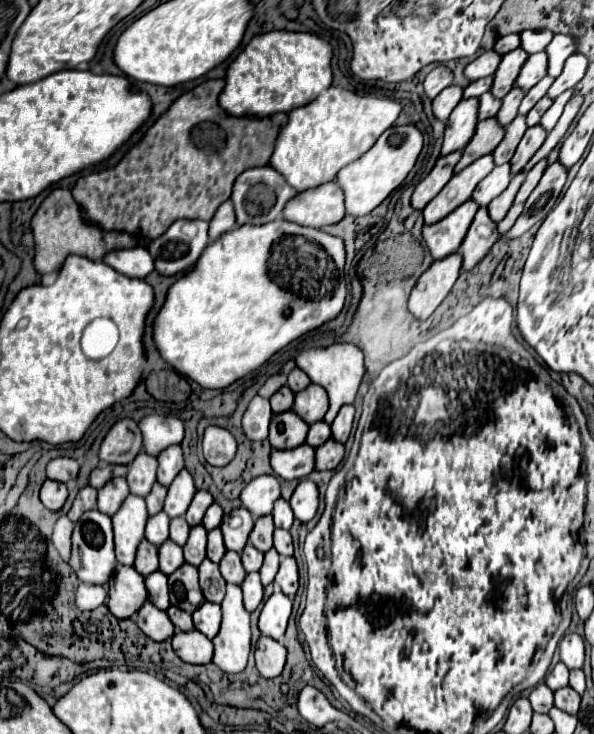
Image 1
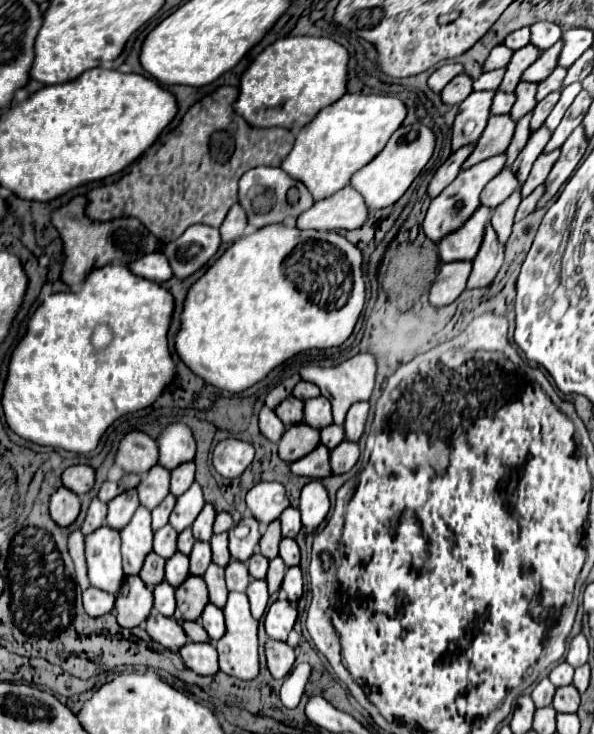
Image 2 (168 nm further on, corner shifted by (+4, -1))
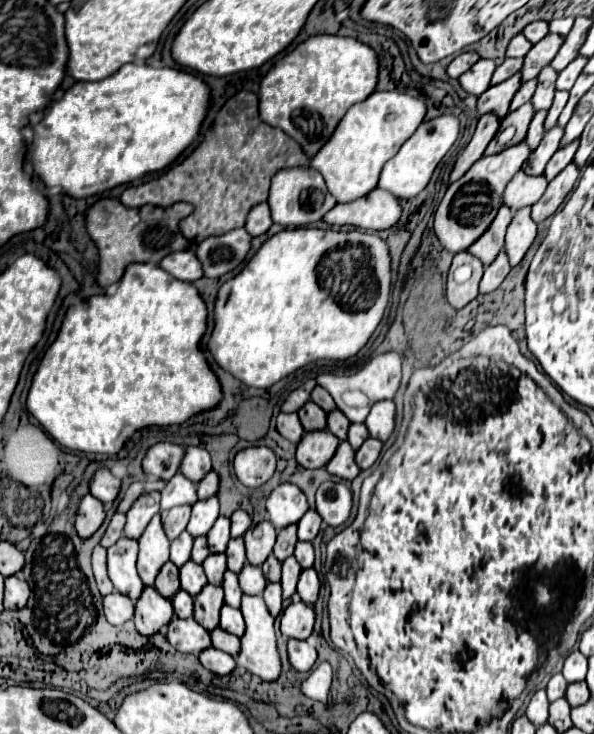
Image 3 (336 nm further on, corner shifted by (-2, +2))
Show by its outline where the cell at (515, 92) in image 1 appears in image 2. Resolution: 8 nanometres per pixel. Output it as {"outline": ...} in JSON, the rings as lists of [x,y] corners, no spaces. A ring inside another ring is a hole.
{"outline":[[[520,81],[514,93],[516,93],[516,103],[510,109],[510,117],[514,121],[518,121],[522,115],[526,115],[528,111],[532,111],[534,105],[536,105],[536,99],[534,99],[534,95],[536,95],[536,83]]]}

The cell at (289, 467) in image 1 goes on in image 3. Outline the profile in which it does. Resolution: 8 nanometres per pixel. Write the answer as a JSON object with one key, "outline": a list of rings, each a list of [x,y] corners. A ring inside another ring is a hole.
{"outline":[[[340,442],[334,458],[328,462],[326,470],[338,478],[344,478],[344,480],[354,480],[358,474],[360,474],[360,468],[354,460],[354,454],[356,450],[348,444],[348,442]]]}

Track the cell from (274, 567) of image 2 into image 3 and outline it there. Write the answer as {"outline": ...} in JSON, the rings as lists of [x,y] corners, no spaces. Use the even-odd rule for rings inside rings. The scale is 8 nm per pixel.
{"outline":[[[290,556],[286,562],[282,562],[282,594],[284,598],[292,598],[292,594],[296,592],[296,584],[298,584],[298,578],[300,578],[300,572],[302,572],[302,566],[298,564],[298,560],[294,556]]]}

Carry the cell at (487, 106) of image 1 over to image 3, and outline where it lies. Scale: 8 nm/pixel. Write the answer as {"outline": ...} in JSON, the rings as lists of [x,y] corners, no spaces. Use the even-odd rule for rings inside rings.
{"outline":[[[532,78],[532,80],[528,80],[528,82],[524,82],[524,84],[520,86],[520,90],[516,92],[516,96],[514,96],[512,104],[510,104],[510,112],[518,110],[522,104],[526,104],[526,102],[532,98],[532,94],[534,94],[534,90],[536,90],[536,84],[538,84],[538,80]]]}

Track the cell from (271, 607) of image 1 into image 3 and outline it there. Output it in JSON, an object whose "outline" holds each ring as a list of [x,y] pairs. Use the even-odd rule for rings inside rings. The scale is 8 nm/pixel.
{"outline":[[[302,600],[292,602],[280,616],[280,630],[288,638],[296,640],[306,640],[316,622],[316,612],[312,606],[306,606]]]}

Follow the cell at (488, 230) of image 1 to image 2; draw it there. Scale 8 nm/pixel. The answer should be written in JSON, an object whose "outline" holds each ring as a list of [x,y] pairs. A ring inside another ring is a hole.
{"outline":[[[488,223],[484,229],[482,245],[472,259],[472,273],[468,277],[468,289],[490,285],[490,281],[496,277],[500,265],[504,259],[504,245],[498,241],[496,231]]]}

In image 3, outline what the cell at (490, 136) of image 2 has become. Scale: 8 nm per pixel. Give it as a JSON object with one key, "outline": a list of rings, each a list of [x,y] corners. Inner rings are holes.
{"outline":[[[526,102],[524,106],[520,106],[518,112],[510,112],[504,120],[502,120],[502,126],[514,126],[516,128],[516,134],[512,138],[510,144],[518,144],[526,138],[526,132],[528,132],[528,124],[534,116],[534,108],[530,102]]]}

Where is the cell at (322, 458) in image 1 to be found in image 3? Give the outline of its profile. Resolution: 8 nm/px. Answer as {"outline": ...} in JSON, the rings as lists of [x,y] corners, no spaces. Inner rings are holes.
{"outline":[[[368,438],[362,446],[360,446],[360,450],[356,452],[356,462],[358,462],[358,466],[362,468],[362,470],[366,470],[366,468],[370,468],[376,460],[378,460],[378,456],[380,456],[380,452],[382,452],[382,442],[378,440],[378,438]]]}

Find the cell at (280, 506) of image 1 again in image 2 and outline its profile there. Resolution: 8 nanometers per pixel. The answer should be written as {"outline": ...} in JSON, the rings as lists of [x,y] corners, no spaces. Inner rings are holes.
{"outline":[[[296,507],[284,509],[284,513],[280,515],[280,527],[282,527],[282,537],[296,537],[296,533],[302,527],[300,511]]]}

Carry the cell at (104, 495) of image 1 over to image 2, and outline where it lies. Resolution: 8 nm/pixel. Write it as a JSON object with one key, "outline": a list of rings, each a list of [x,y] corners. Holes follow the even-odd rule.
{"outline":[[[136,489],[116,495],[112,501],[108,501],[106,525],[112,529],[122,529],[132,519],[132,513],[136,511],[138,505],[140,505],[140,501],[136,497]]]}

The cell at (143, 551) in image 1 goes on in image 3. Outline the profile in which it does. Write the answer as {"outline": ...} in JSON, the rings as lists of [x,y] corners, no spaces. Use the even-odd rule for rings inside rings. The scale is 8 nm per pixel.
{"outline":[[[168,562],[162,570],[160,570],[160,574],[158,574],[158,578],[156,578],[156,586],[154,586],[164,598],[168,598],[168,600],[172,600],[174,598],[174,594],[180,590],[180,578],[178,578],[178,566],[174,566],[172,562]]]}

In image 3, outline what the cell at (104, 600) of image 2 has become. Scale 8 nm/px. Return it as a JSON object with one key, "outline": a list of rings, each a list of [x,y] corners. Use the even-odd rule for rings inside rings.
{"outline":[[[114,592],[110,596],[104,596],[104,612],[110,624],[122,626],[124,622],[134,618],[134,602],[124,594]]]}

